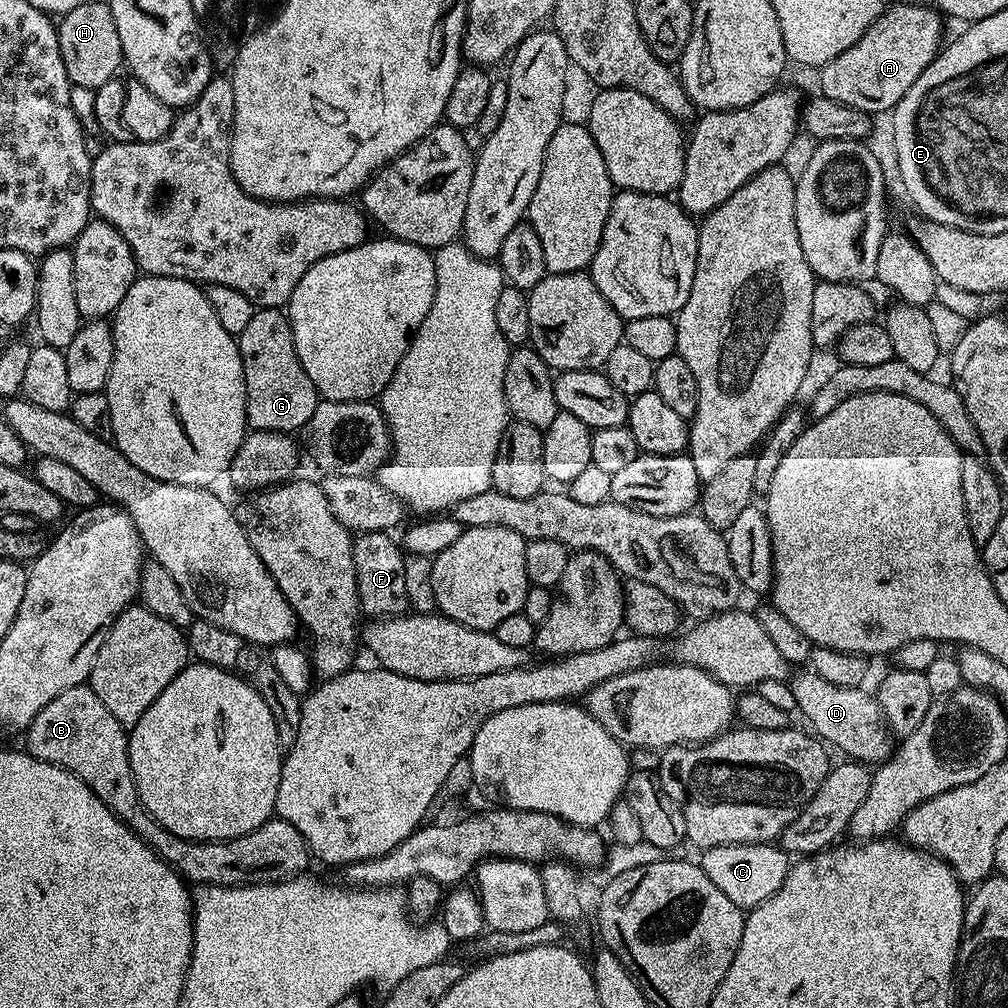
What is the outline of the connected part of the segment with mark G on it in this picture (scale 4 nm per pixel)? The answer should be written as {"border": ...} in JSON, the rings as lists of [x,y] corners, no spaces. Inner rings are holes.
{"border":[[[257,307],[254,318],[238,338],[238,359],[244,371],[244,414],[253,429],[296,434],[307,426],[316,409],[318,393],[310,374],[298,362],[287,311]]]}

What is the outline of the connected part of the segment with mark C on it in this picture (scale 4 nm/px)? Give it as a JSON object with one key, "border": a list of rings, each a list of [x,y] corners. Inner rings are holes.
{"border":[[[775,843],[766,844],[727,844],[703,849],[702,858],[699,857],[700,868],[742,910],[757,908],[766,898],[770,898],[782,886],[788,877],[790,867],[789,853]]]}

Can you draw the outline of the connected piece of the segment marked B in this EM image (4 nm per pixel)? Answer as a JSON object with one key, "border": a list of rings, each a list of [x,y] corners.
{"border":[[[87,683],[74,686],[70,690],[62,690],[62,694],[54,698],[54,702],[42,706],[42,710],[38,710],[35,718],[28,723],[26,735],[26,750],[30,755],[38,757],[42,762],[59,764],[66,771],[74,773],[79,780],[86,782],[86,786],[94,790],[96,797],[114,815],[125,821],[181,878],[193,885],[221,884],[227,888],[235,888],[237,884],[266,884],[277,880],[290,880],[307,869],[304,868],[308,860],[310,861],[307,842],[302,838],[302,834],[298,834],[298,830],[294,830],[294,826],[290,826],[290,822],[279,818],[268,820],[250,834],[242,834],[229,840],[187,840],[178,834],[170,834],[170,830],[166,830],[149,812],[144,811],[140,802],[134,774],[130,770],[128,732],[125,725],[120,724],[118,718],[114,718],[114,714],[106,710],[106,706],[102,706],[102,698],[98,698],[98,694],[94,694],[94,690]]]}

